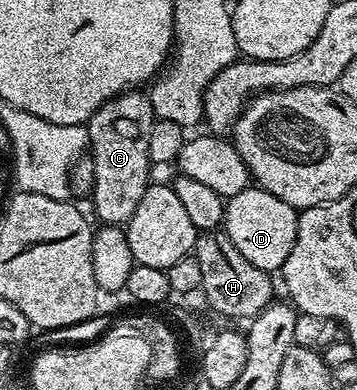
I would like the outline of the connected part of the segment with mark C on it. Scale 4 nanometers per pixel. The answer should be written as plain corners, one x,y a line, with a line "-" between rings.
125,91
102,103
86,123
88,149
94,167
90,186
92,209
104,225
123,226
132,217
132,209
148,189
148,136
154,116
144,91

